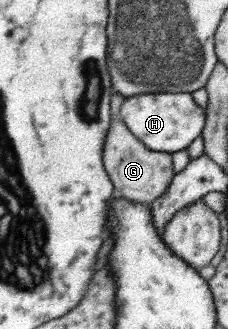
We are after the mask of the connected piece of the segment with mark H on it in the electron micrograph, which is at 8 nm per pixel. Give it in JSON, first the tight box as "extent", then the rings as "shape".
{"extent":[118,93,205,153],"shape":[[[146,93],[124,98],[119,107],[118,117],[124,122],[131,134],[144,144],[148,150],[172,153],[184,150],[196,136],[201,136],[201,130],[204,128],[205,123],[204,114],[202,107],[194,103],[190,93]]]}

